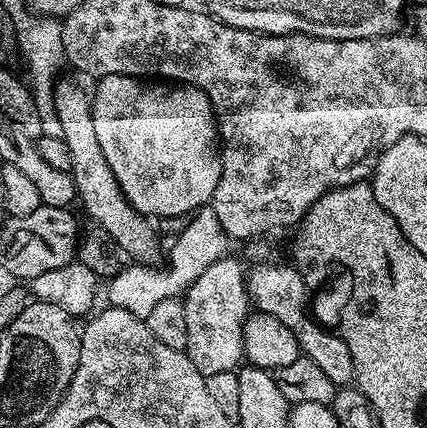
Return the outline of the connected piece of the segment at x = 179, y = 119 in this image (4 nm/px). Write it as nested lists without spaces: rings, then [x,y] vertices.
[[[109,74],[105,78],[96,79],[97,87],[91,90],[93,118],[96,131],[96,139],[99,140],[103,153],[107,156],[107,163],[111,166],[111,171],[115,174],[115,180],[122,190],[123,196],[138,213],[148,216],[153,220],[162,218],[192,215],[201,209],[202,206],[208,206],[212,203],[213,193],[219,184],[221,175],[222,151],[219,149],[219,131],[217,129],[217,119],[213,112],[211,100],[197,86],[188,84],[170,84],[165,80],[146,80],[145,78],[132,78],[126,74]]]

